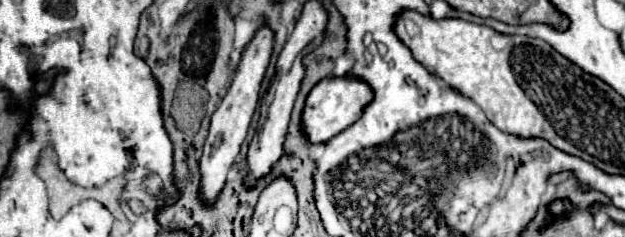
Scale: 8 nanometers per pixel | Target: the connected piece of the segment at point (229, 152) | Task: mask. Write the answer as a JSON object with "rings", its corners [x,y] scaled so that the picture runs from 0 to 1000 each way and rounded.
{"rings":[[[418,101],[411,118],[411,135],[398,169],[398,186],[389,203],[386,253],[376,278],[376,312],[373,312],[373,338],[370,338],[363,397],[357,405],[350,456],[338,489],[334,582],[328,599],[328,641],[322,667],[322,835],[328,852],[344,852],[347,819],[360,785],[360,743],[363,743],[376,658],[382,650],[382,624],[386,624],[392,574],[395,574],[405,473],[408,473],[411,430],[414,430],[418,346],[421,346],[424,295],[427,295],[434,228],[437,228],[437,160],[440,160],[440,135],[427,101]]]}

